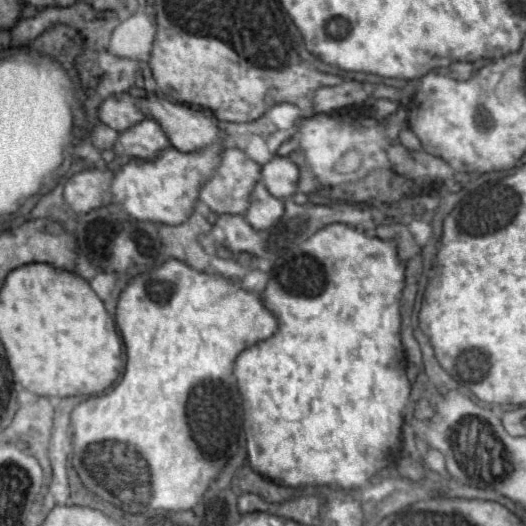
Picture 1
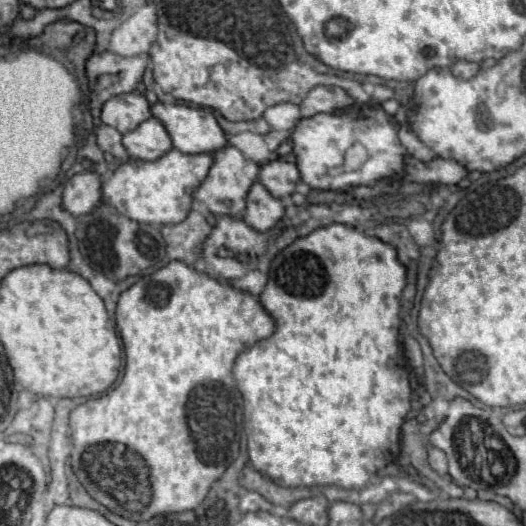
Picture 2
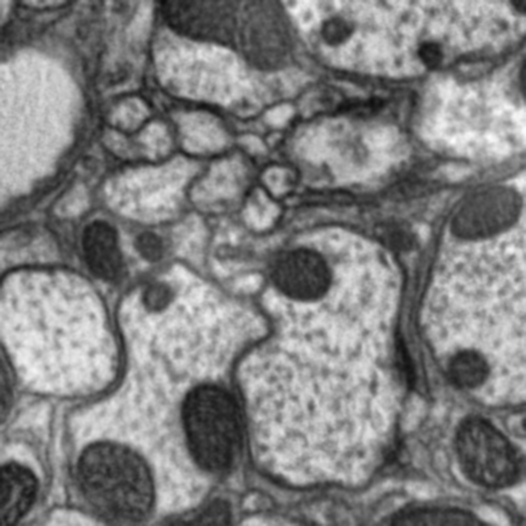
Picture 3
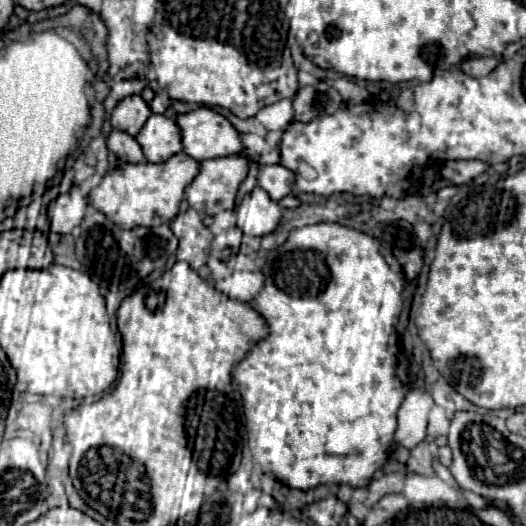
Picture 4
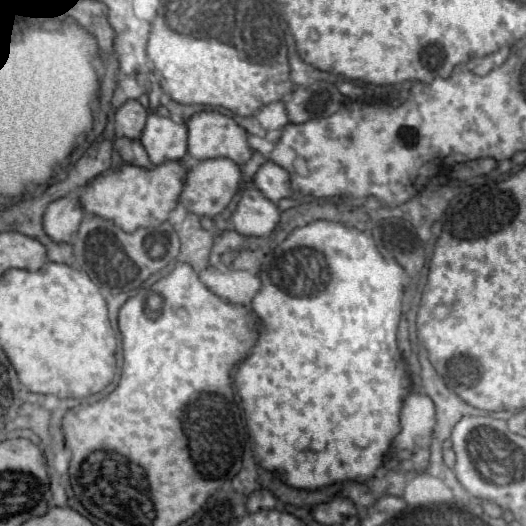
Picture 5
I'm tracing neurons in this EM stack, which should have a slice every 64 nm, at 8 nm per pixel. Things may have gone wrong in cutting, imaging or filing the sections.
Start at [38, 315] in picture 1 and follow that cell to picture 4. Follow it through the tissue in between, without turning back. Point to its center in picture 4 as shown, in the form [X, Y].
[53, 322]

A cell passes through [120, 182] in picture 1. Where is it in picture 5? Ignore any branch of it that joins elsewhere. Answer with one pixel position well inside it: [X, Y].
[131, 198]

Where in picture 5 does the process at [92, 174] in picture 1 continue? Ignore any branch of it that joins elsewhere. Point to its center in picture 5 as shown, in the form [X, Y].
[63, 218]

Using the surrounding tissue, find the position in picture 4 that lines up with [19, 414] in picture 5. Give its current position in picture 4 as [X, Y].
[19, 414]

